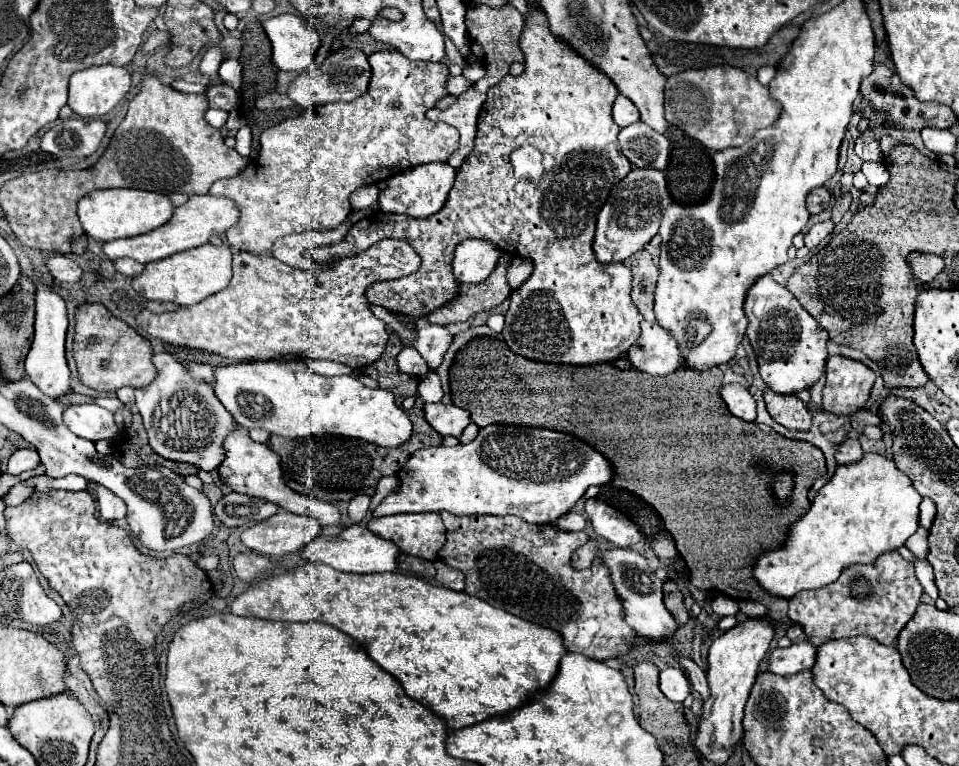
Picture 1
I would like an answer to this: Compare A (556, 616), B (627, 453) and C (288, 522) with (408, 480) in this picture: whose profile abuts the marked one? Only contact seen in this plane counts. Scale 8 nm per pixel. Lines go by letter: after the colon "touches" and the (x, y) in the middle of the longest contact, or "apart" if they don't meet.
A: touches (497, 515)
B: touches (562, 433)
C: apart

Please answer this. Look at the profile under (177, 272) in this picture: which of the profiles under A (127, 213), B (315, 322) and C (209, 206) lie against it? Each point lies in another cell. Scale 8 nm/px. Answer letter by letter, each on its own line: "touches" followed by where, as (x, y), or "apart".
A: apart
B: touches (217, 291)
C: touches (175, 253)

